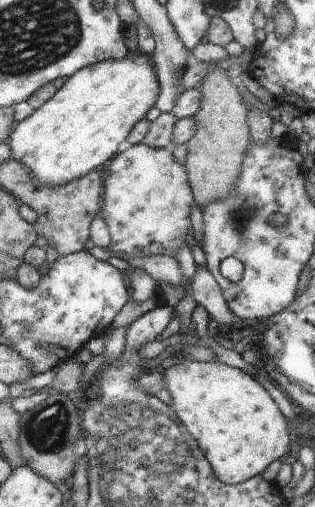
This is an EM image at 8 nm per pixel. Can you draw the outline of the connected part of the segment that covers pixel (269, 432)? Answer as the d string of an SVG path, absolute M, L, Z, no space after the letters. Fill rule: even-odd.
M186 362L174 364L163 371L165 392L172 396L172 409L178 414L190 439L206 453L215 474L227 484L241 484L260 475L272 461L283 461L294 441L296 422L284 415L271 393L256 378L222 362Z

